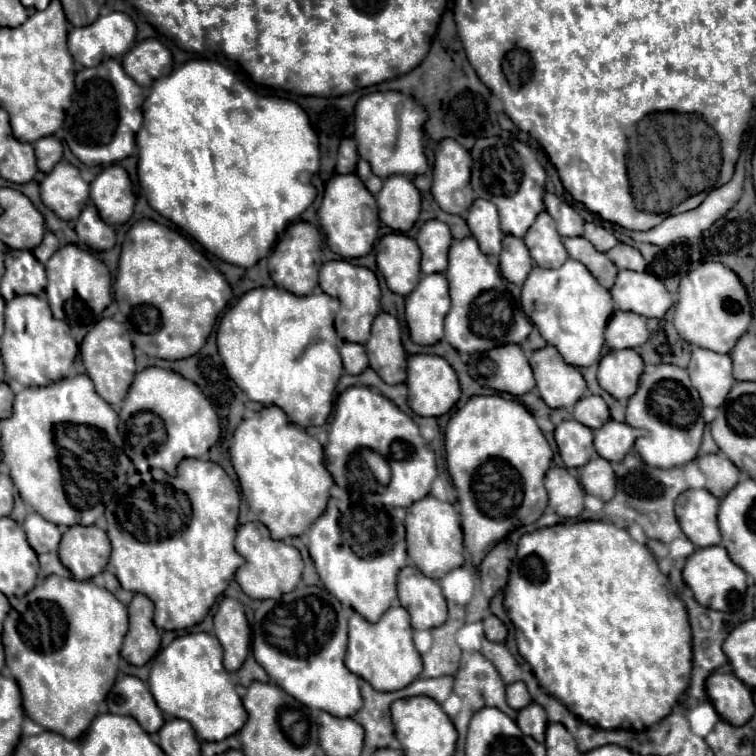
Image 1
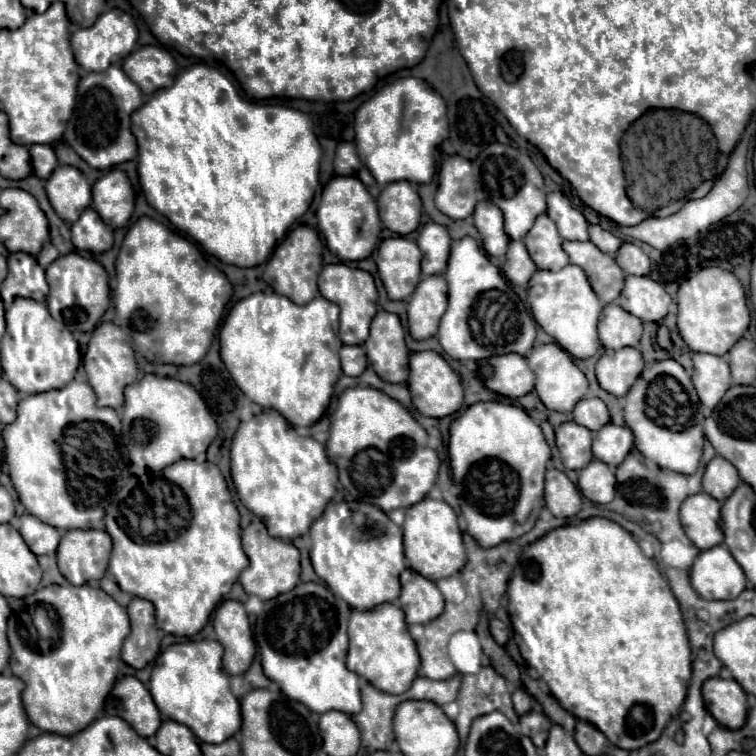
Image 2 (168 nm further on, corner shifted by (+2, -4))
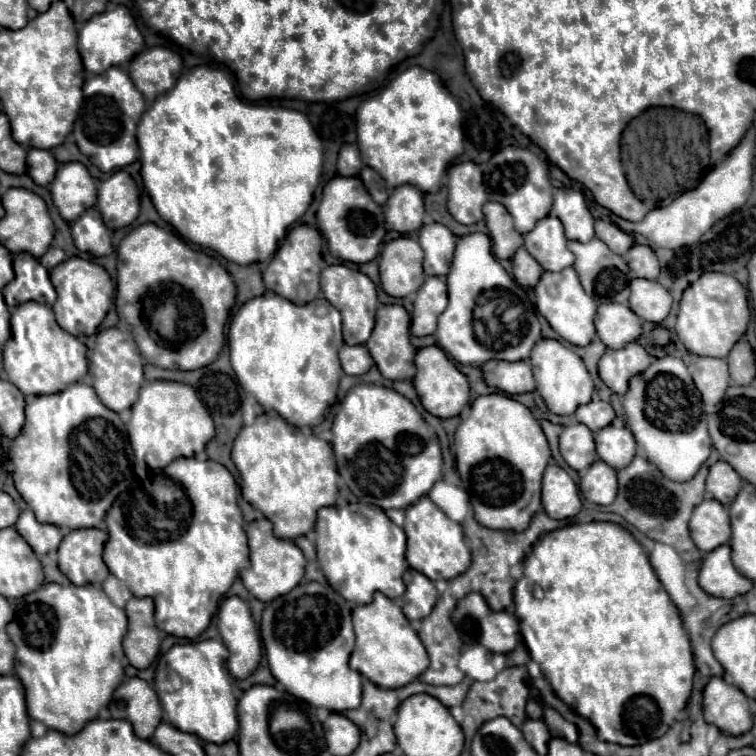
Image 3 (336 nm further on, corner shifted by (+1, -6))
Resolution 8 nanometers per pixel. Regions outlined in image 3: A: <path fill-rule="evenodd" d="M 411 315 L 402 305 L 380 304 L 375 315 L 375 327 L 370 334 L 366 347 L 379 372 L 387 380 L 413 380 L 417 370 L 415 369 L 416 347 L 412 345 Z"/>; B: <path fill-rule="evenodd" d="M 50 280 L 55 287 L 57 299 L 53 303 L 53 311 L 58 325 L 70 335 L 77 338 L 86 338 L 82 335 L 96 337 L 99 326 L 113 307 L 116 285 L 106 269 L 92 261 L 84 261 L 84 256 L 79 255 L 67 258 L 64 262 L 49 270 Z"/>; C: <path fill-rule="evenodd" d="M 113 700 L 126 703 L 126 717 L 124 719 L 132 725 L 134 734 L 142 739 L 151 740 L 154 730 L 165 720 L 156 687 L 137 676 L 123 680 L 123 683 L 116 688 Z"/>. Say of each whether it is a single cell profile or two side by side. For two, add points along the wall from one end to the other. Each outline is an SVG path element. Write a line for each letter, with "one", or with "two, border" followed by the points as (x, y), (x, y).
A: one
B: one
C: one

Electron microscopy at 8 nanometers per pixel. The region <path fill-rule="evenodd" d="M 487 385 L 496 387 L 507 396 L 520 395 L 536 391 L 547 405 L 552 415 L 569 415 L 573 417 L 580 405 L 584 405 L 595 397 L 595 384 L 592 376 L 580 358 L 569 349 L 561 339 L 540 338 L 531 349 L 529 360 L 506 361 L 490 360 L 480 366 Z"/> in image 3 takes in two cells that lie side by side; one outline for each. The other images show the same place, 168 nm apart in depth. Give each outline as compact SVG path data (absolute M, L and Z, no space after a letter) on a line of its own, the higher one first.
M540 338L531 349L529 362L535 377L535 391L542 397L552 415L569 415L573 417L580 405L584 405L595 397L595 384L592 376L580 358L569 349L561 339Z
M490 360L480 368L487 385L502 390L507 396L535 390L535 377L529 360Z

